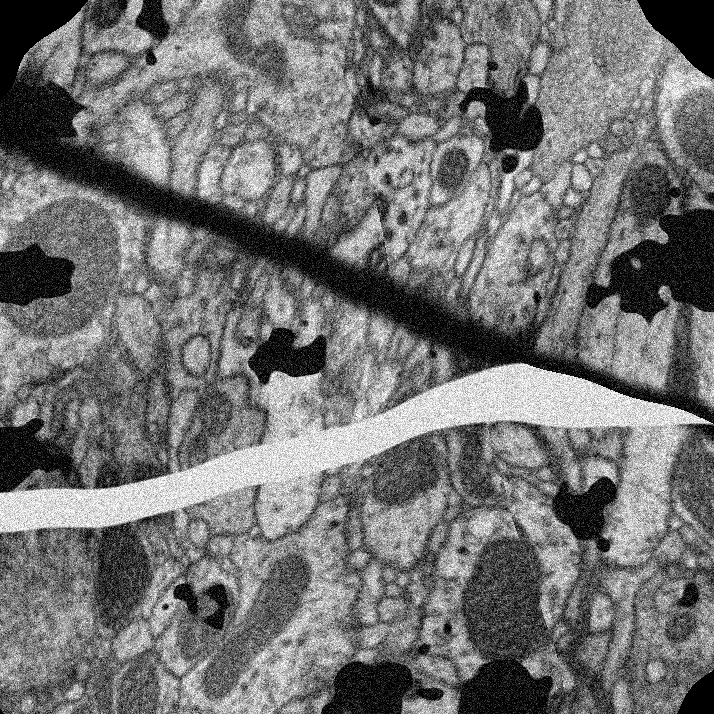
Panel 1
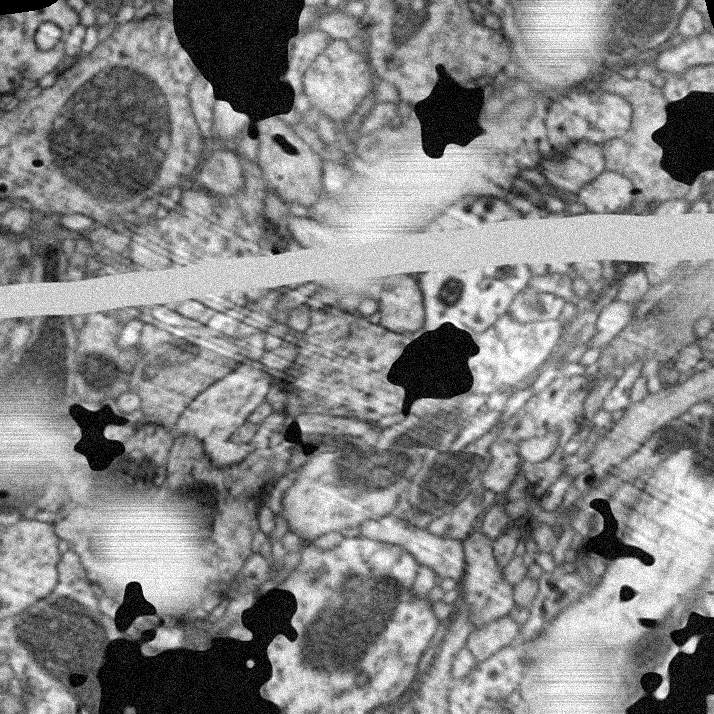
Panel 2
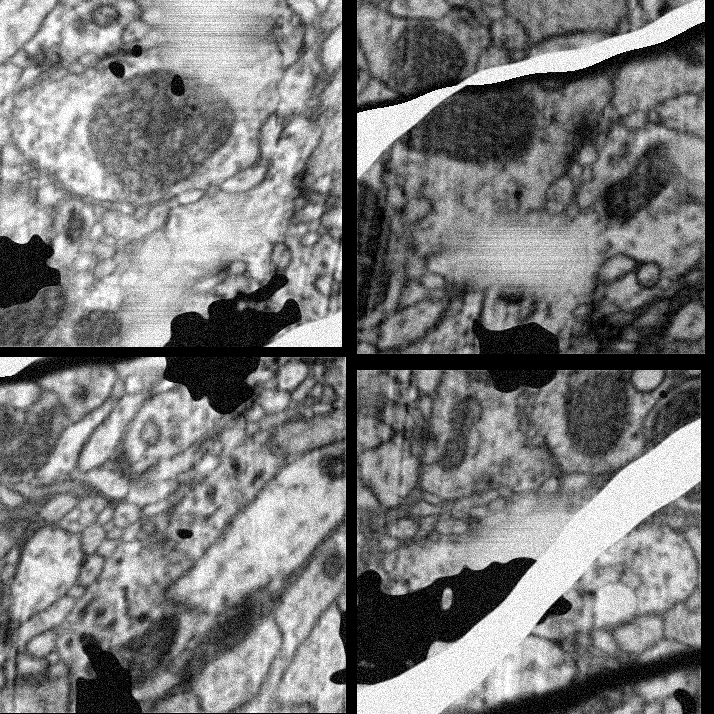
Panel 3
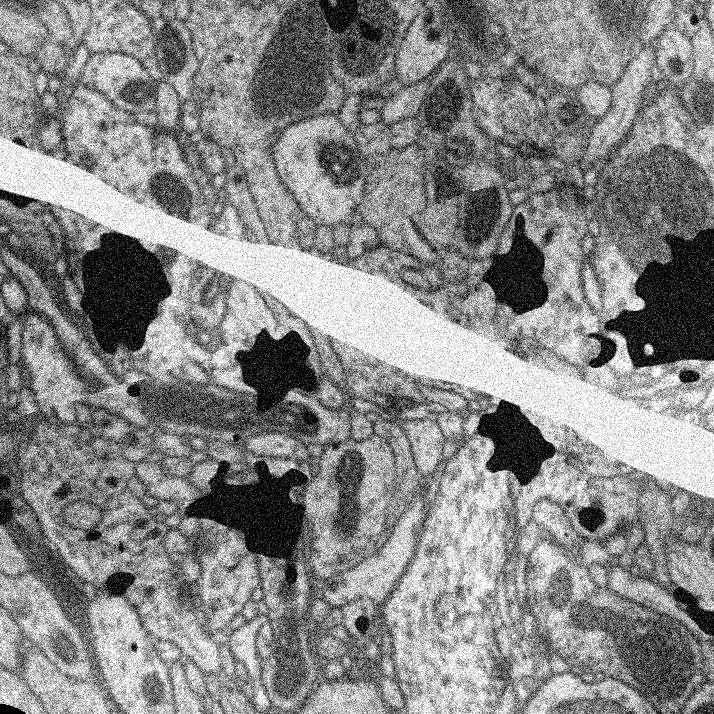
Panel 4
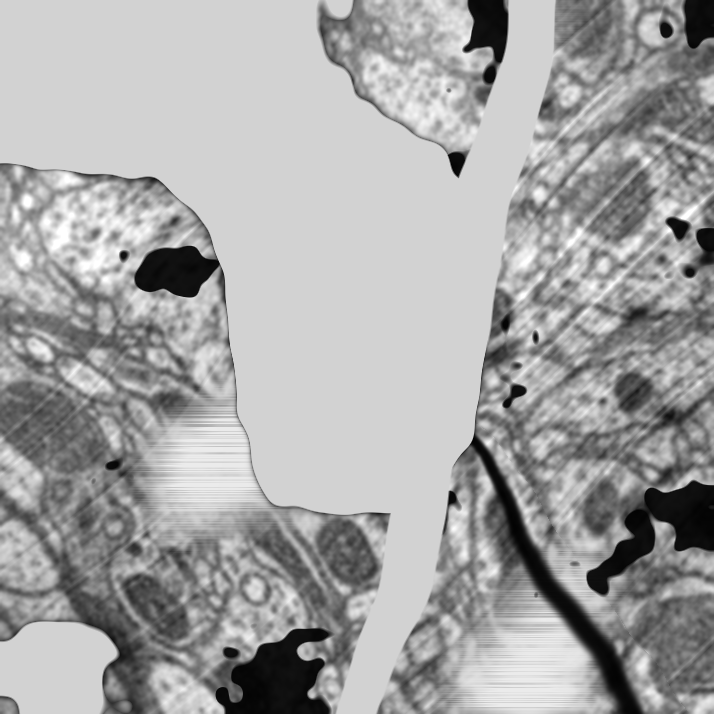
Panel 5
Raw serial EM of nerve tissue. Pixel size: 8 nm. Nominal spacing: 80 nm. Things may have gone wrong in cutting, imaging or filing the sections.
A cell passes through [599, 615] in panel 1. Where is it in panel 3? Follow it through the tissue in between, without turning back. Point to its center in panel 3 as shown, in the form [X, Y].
[694, 322]

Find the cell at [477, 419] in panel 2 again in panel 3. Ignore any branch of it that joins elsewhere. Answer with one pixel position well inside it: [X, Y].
[63, 458]

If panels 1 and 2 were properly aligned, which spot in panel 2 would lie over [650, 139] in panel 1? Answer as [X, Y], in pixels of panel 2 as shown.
[704, 398]

